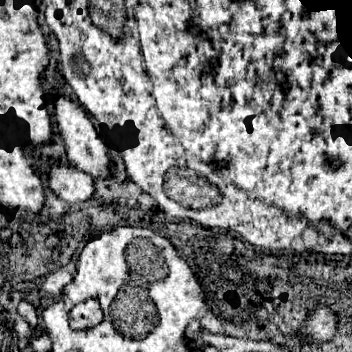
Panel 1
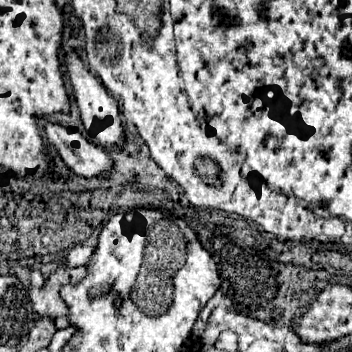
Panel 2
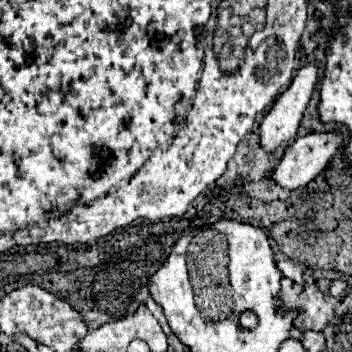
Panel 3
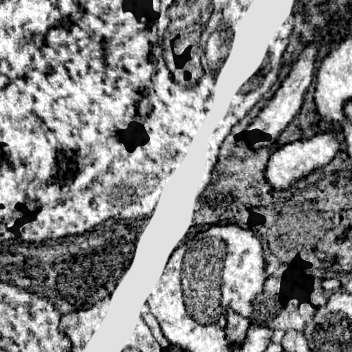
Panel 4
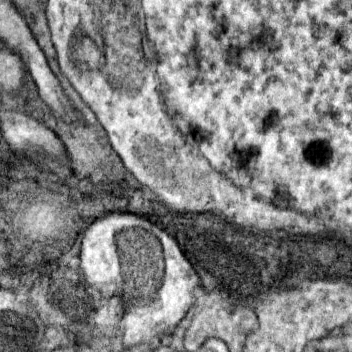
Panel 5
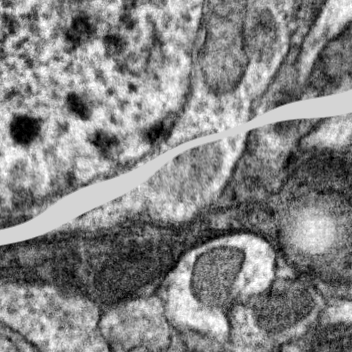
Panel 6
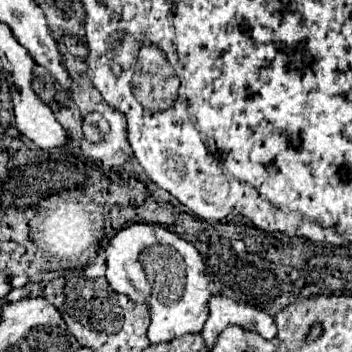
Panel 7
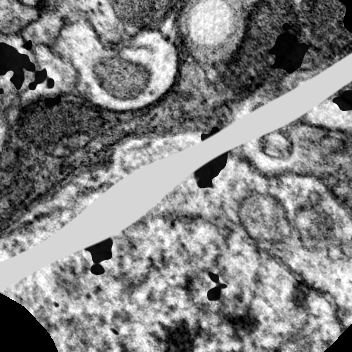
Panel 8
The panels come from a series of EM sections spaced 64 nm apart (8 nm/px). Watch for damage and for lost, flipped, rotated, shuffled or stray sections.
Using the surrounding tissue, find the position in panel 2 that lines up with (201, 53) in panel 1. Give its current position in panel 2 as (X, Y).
(229, 37)

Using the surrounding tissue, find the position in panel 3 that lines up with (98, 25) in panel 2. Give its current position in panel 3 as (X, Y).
(281, 42)

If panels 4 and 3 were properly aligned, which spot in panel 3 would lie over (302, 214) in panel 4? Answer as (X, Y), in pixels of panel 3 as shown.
(309, 210)

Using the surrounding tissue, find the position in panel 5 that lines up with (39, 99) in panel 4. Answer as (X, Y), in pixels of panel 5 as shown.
(264, 100)

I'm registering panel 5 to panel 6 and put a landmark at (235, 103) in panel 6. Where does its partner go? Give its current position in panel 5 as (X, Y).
(115, 106)

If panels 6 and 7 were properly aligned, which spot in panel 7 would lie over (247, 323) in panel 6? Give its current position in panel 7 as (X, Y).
(129, 329)

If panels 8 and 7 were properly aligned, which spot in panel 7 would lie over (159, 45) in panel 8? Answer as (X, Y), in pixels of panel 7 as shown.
(116, 263)

